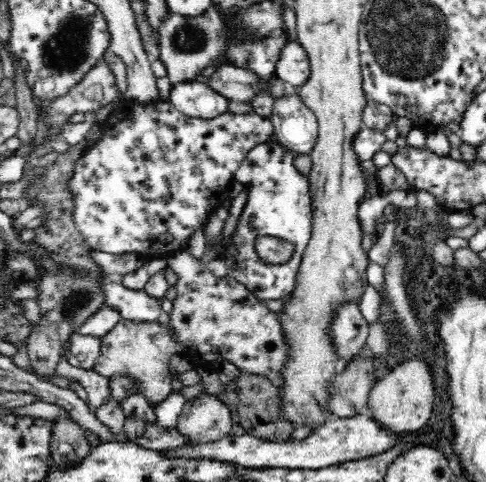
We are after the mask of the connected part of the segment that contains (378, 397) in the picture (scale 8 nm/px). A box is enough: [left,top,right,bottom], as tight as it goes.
[367,356,434,434]

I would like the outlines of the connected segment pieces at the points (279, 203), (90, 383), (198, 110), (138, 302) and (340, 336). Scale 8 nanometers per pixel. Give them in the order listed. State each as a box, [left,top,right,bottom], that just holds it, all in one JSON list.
[[220,142,312,300],[56,356,109,412],[169,81,230,120],[101,273,164,322],[330,301,369,369]]

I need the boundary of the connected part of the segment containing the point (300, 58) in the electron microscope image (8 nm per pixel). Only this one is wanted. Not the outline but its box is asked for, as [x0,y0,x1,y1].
[275,41,311,89]

